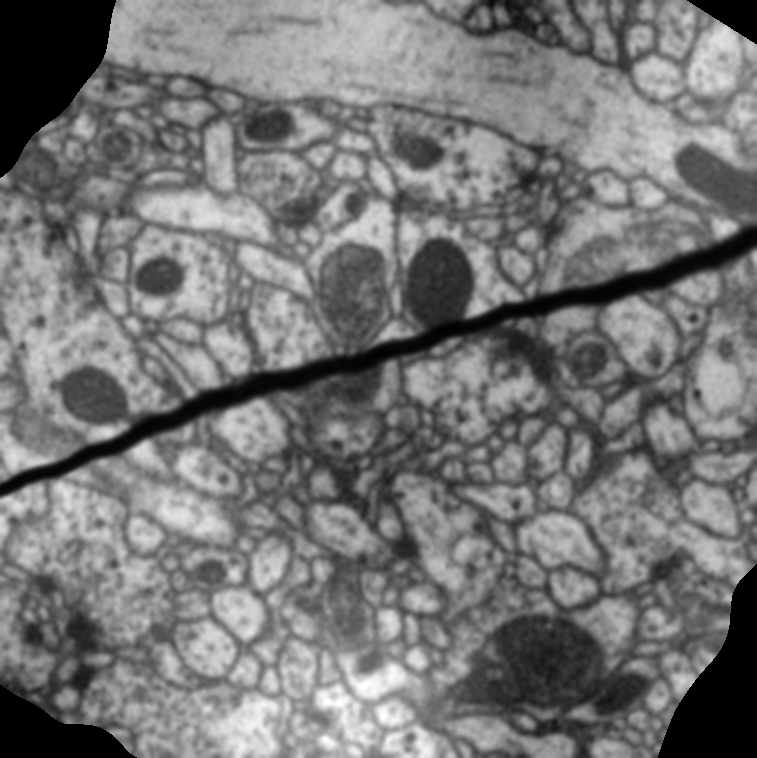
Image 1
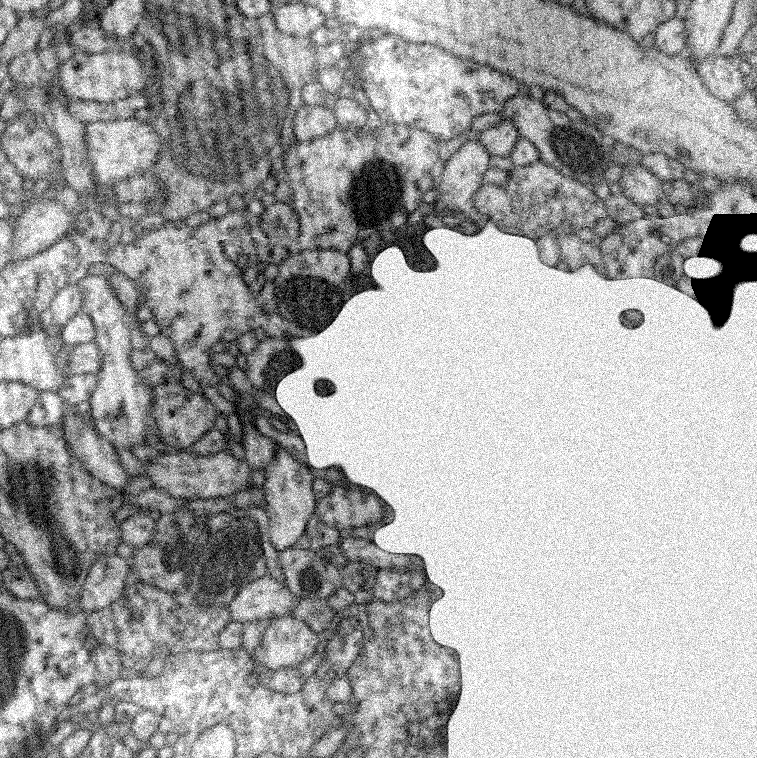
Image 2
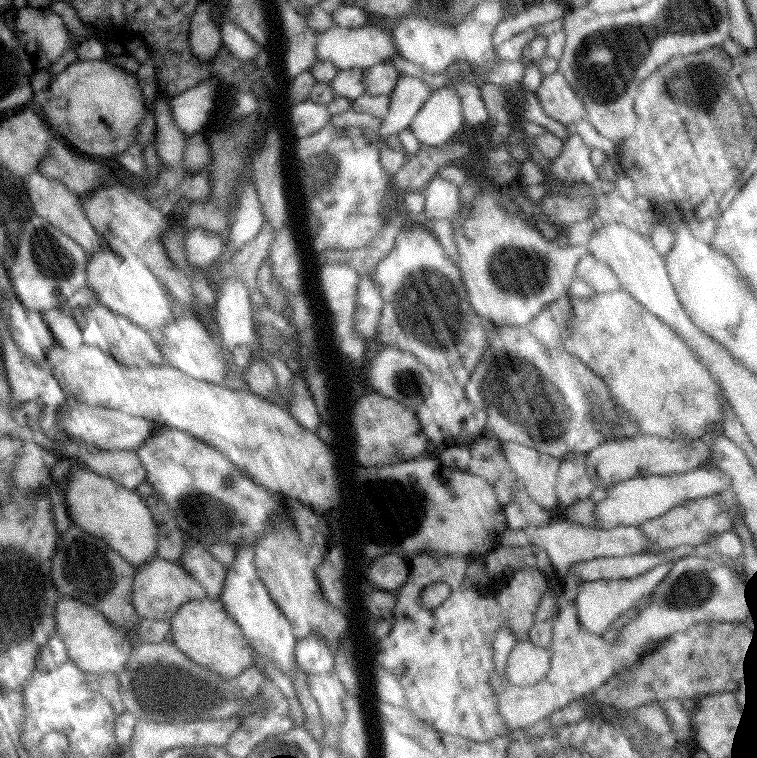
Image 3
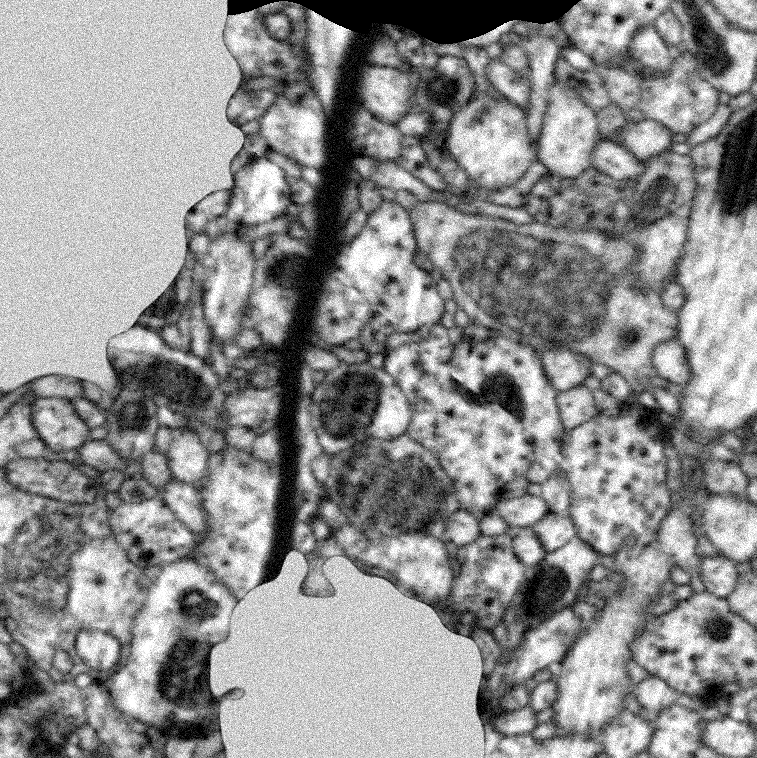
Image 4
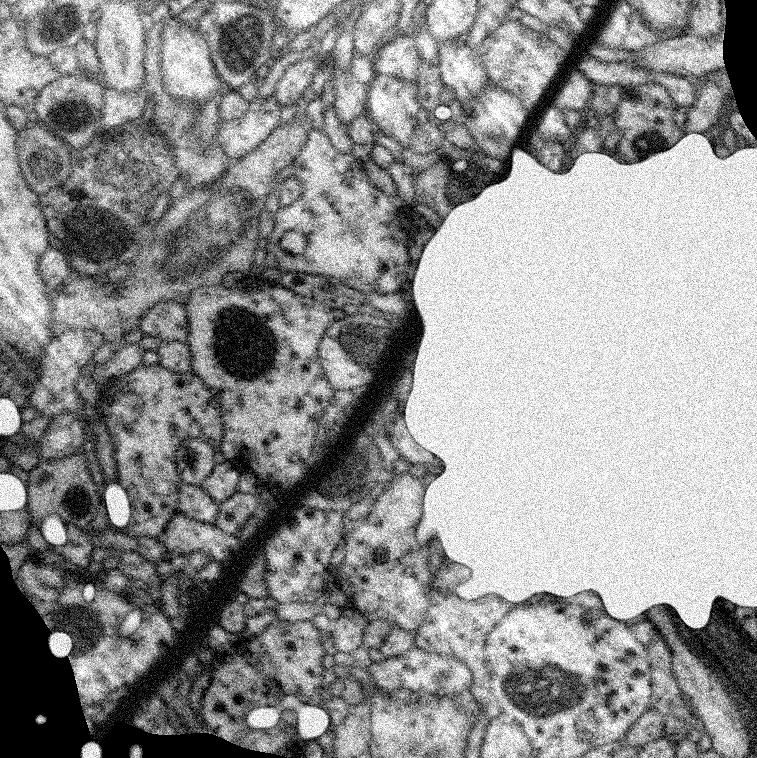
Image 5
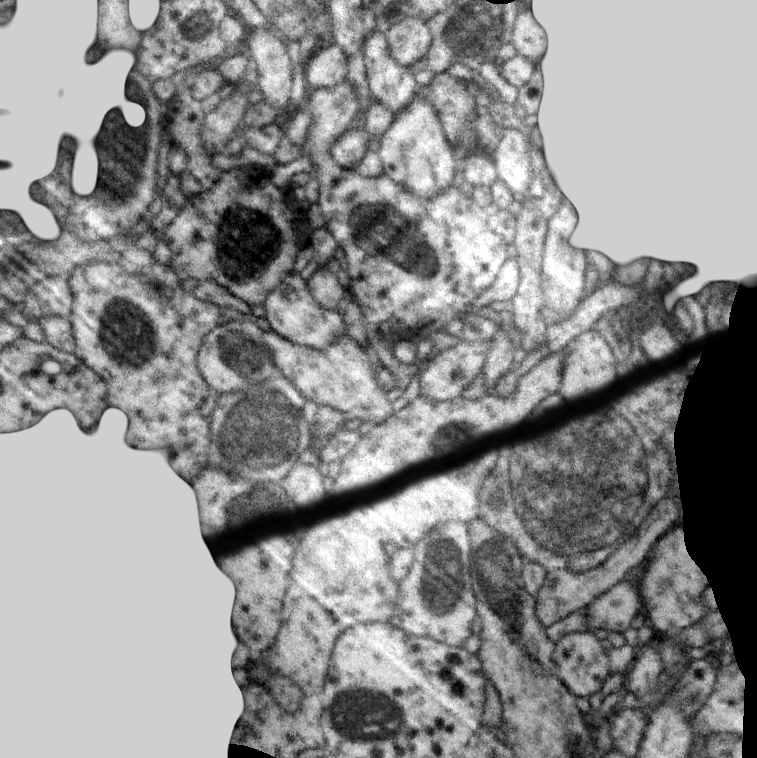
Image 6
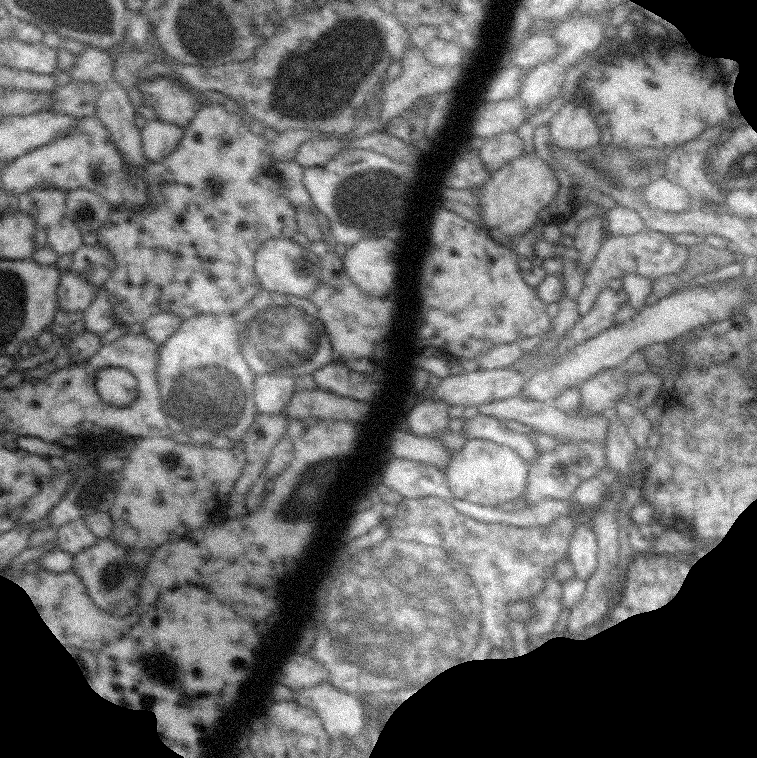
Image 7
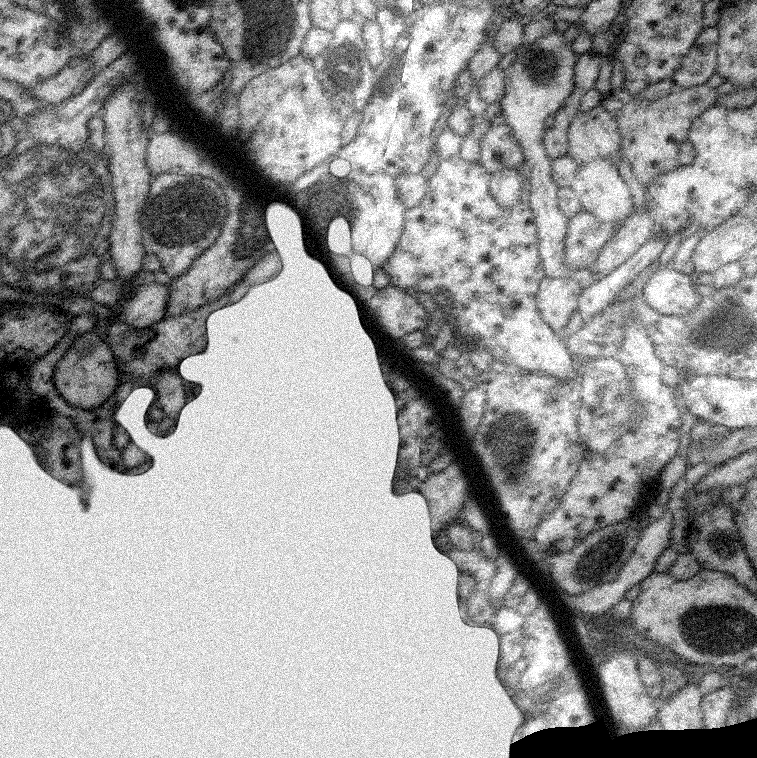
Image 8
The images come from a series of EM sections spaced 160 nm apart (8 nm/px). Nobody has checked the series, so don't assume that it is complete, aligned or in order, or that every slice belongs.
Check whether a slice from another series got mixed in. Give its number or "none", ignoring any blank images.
3

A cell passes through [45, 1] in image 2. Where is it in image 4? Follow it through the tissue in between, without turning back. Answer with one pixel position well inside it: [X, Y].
[646, 48]

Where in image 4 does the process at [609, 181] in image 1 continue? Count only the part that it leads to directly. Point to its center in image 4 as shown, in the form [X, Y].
[668, 360]

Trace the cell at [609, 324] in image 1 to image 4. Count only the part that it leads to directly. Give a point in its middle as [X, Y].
[485, 137]

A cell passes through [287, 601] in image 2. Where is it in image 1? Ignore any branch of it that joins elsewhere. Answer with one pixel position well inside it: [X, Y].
[240, 612]

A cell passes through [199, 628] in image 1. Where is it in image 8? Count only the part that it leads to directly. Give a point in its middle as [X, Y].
[86, 374]

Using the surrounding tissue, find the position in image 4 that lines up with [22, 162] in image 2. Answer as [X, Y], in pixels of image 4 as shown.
[465, 83]

